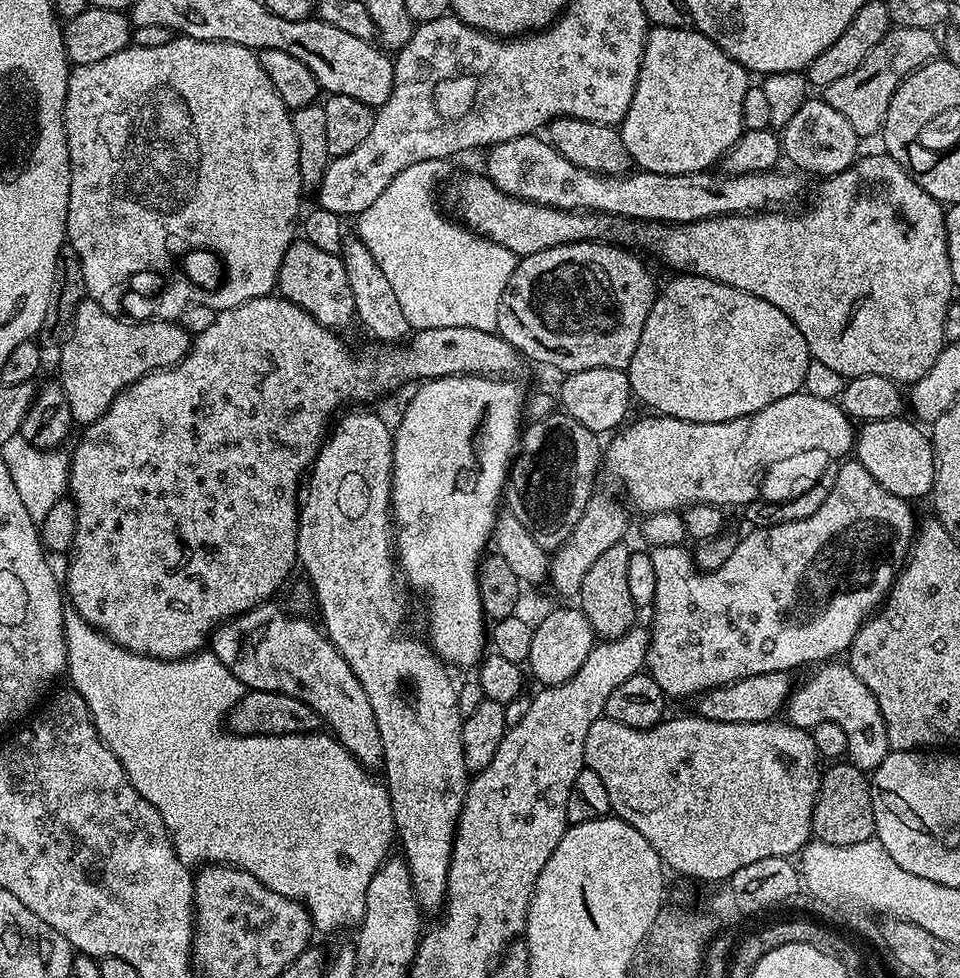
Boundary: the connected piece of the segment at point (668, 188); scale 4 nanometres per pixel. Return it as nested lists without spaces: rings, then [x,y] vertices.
[[[539,135],[519,136],[487,149],[488,169],[486,175],[506,194],[529,200],[535,204],[549,204],[552,208],[565,208],[571,212],[605,212],[608,216],[626,216],[631,220],[647,220],[662,224],[689,224],[695,220],[709,220],[712,216],[739,216],[741,212],[780,210],[792,206],[804,188],[805,177],[792,172],[769,170],[747,172],[741,176],[721,174],[716,170],[691,172],[690,174],[654,174],[643,170],[632,170],[622,176],[606,176],[602,172],[591,172],[582,166],[574,166],[570,158],[563,156],[553,144]]]

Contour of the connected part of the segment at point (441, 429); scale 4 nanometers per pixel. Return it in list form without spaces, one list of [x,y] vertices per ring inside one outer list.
[[[439,376],[437,380],[425,380],[419,385],[420,389],[413,394],[408,400],[408,405],[404,408],[404,413],[400,416],[400,425],[395,425],[394,435],[392,438],[392,518],[394,521],[394,555],[398,561],[399,567],[402,569],[402,576],[408,579],[408,584],[416,592],[421,592],[424,595],[424,600],[428,603],[428,636],[426,635],[427,643],[430,645],[433,652],[444,662],[449,665],[461,664],[462,667],[468,668],[471,666],[479,665],[482,657],[486,652],[486,617],[482,610],[482,602],[478,598],[478,578],[476,577],[476,569],[480,566],[480,561],[485,555],[486,549],[489,547],[490,541],[492,540],[492,529],[496,526],[496,518],[498,515],[498,509],[501,507],[502,497],[504,494],[505,487],[508,482],[508,469],[514,459],[514,453],[517,451],[522,435],[522,413],[525,411],[526,392],[516,385],[517,381],[512,378],[493,378],[490,376]]]

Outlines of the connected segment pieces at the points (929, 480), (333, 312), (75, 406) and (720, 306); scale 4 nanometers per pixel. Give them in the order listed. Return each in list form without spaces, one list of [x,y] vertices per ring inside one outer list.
[[[899,415],[889,420],[867,421],[857,431],[854,458],[870,470],[870,476],[878,482],[878,486],[882,486],[882,490],[903,500],[916,502],[919,496],[927,497],[932,491],[936,459],[929,433],[925,429],[923,432],[919,423],[904,419],[903,415]]]
[[[303,238],[293,239],[291,246],[282,258],[282,266],[278,270],[276,288],[284,299],[297,304],[306,314],[310,314],[322,326],[333,330],[344,330],[348,323],[356,320],[356,307],[354,306],[354,293],[350,290],[350,281],[346,276],[346,266],[337,253],[318,250],[309,240]]]
[[[84,299],[76,308],[68,341],[60,348],[58,382],[70,402],[72,423],[93,424],[114,402],[123,388],[138,382],[146,374],[169,368],[188,353],[190,332],[180,322],[151,318],[131,324],[120,316],[111,316],[98,302]]]
[[[692,273],[678,274],[665,287],[657,293],[654,306],[647,315],[646,325],[642,328],[638,347],[634,350],[634,356],[626,369],[628,381],[631,384],[633,395],[637,401],[642,400],[646,405],[652,407],[655,413],[663,416],[676,417],[684,421],[696,421],[699,424],[717,424],[720,421],[730,421],[736,417],[750,416],[760,409],[764,409],[771,402],[780,398],[788,397],[794,392],[803,389],[806,378],[806,370],[809,369],[811,356],[809,346],[798,330],[792,319],[779,310],[773,303],[758,298],[757,295],[747,294],[746,291],[738,290],[737,287],[726,286],[724,283],[714,282],[704,276],[695,276]]]

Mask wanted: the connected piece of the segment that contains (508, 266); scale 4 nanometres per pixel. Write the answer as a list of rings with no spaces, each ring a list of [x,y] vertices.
[[[442,160],[414,162],[414,166],[406,166],[406,170],[402,170],[402,174],[395,176],[390,182],[390,186],[386,186],[386,190],[382,190],[382,194],[378,194],[378,198],[374,198],[374,202],[370,202],[370,206],[366,206],[366,210],[360,213],[355,221],[355,224],[357,223],[355,235],[367,246],[370,254],[374,254],[374,262],[378,262],[378,266],[382,266],[382,274],[386,274],[390,286],[394,290],[394,295],[398,297],[398,306],[402,306],[402,314],[406,314],[406,322],[409,329],[419,330],[422,328],[437,328],[438,326],[470,326],[478,330],[496,332],[498,302],[502,302],[502,290],[506,290],[506,282],[510,282],[510,274],[514,274],[518,257],[510,250],[506,250],[506,246],[500,246],[498,242],[488,240],[485,236],[477,236],[472,229],[464,227],[463,224],[455,219],[449,218],[447,220],[435,208],[436,196],[432,191],[436,188],[436,179],[447,174],[448,166]]]

